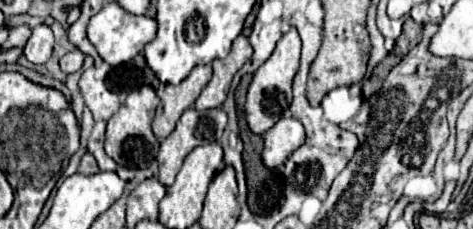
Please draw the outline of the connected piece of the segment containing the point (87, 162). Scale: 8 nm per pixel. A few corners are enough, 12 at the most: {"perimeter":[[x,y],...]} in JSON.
{"perimeter":[[92,154],[82,156],[78,172],[96,174],[98,164]]}

